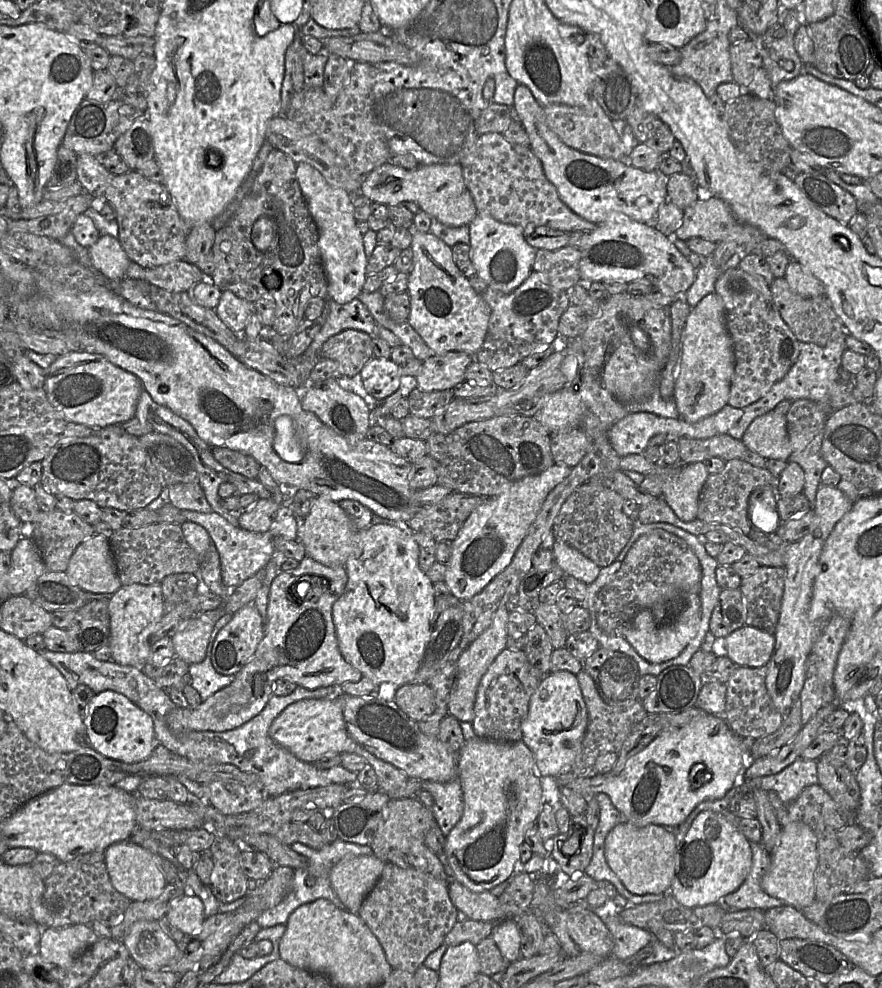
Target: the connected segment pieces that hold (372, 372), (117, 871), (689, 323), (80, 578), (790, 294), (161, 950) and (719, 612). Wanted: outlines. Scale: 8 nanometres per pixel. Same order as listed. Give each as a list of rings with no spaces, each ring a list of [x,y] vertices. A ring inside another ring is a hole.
[[[371,358],[358,376],[363,389],[382,401],[407,384],[399,374],[399,365],[390,359]]]
[[[126,840],[109,846],[104,853],[111,882],[119,893],[131,901],[152,900],[162,893],[167,882],[157,858],[150,851]]]
[[[713,292],[691,309],[686,321],[681,367],[674,395],[680,417],[694,423],[727,405],[734,368],[733,343],[726,325],[724,302]]]
[[[94,534],[76,548],[66,574],[74,585],[89,593],[114,594],[122,587],[109,539],[101,534]]]
[[[785,277],[775,278],[770,289],[774,304],[782,319],[800,342],[813,343],[823,347],[833,338],[839,338],[842,333],[850,334],[825,295],[802,297],[790,289]]]
[[[139,920],[132,924],[123,943],[142,969],[161,970],[178,954],[178,944],[157,920]]]
[[[724,589],[711,615],[709,632],[716,638],[726,638],[746,625],[746,608],[740,589]]]

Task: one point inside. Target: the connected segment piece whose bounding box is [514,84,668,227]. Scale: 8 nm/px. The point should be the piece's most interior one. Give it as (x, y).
(599, 190)

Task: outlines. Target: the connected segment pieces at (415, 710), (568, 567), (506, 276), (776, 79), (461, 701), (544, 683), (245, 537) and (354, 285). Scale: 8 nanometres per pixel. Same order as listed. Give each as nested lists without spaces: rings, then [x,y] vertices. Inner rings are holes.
[[[427,683],[398,686],[394,698],[399,708],[414,721],[419,721],[435,711],[435,695]]]
[[[556,540],[552,552],[555,563],[566,576],[573,576],[589,585],[600,573],[597,564],[563,541]]]
[[[480,213],[469,224],[471,259],[476,274],[487,285],[503,293],[519,287],[532,272],[537,249],[526,241],[523,228]]]
[[[789,9],[783,23],[786,30],[785,36],[776,38],[773,35],[775,29],[768,29],[764,34],[749,38],[763,59],[762,67],[768,72],[773,93],[781,81],[794,79],[804,73],[802,71],[804,63],[794,47],[794,35],[800,25],[796,10]],[[782,59],[791,60],[794,63],[794,68],[791,71],[781,68],[779,61]]]
[[[503,605],[495,612],[490,626],[461,653],[457,671],[448,700],[448,714],[459,721],[472,723],[475,717],[474,704],[481,678],[495,658],[507,648],[507,622],[509,610]]]
[[[569,671],[545,675],[530,697],[529,709],[521,725],[522,741],[533,753],[542,777],[556,777],[571,768],[581,749],[587,725],[588,711],[577,676]]]
[[[182,510],[187,521],[201,525],[210,535],[215,545],[221,565],[223,584],[234,589],[246,579],[265,568],[274,553],[274,537],[269,532],[259,533],[233,526],[225,518],[215,512],[200,513],[193,510]]]
[[[305,162],[297,163],[296,177],[318,229],[318,247],[327,278],[327,299],[346,304],[363,291],[368,258],[364,251],[363,235],[356,226],[351,195],[327,183],[323,175]]]

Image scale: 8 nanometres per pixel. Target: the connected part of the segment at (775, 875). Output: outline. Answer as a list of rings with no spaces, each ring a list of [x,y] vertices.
[[[791,822],[781,829],[779,842],[771,851],[771,863],[761,880],[762,889],[802,912],[815,900],[815,871],[818,866],[817,835],[802,822]]]

